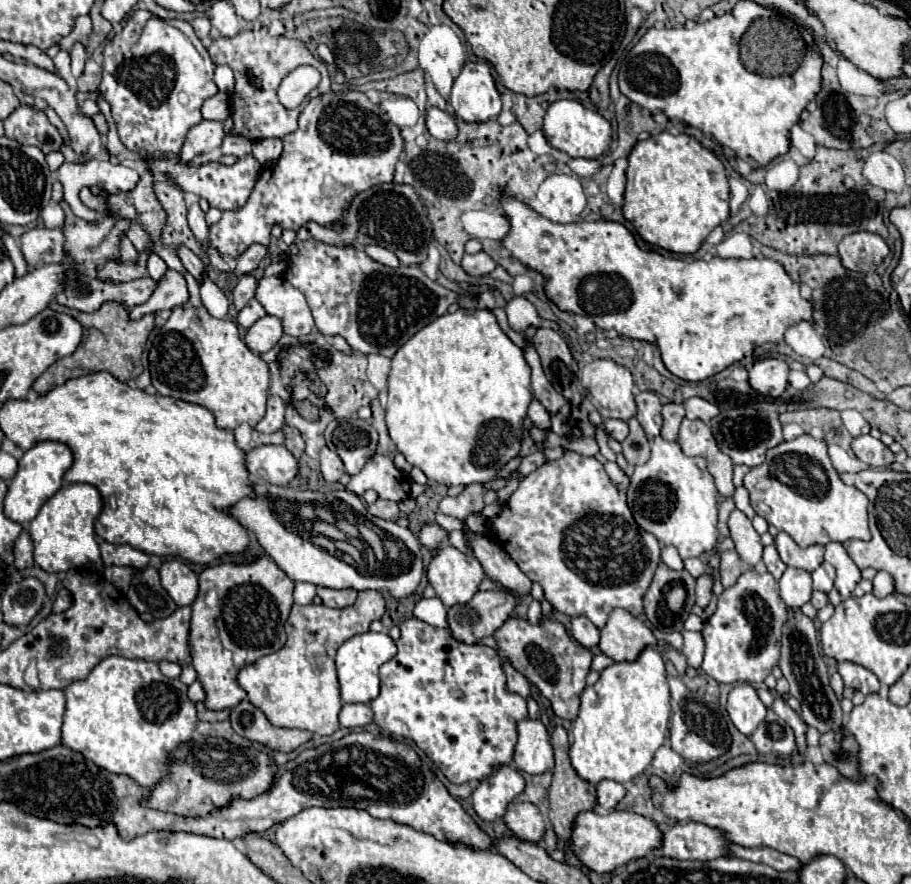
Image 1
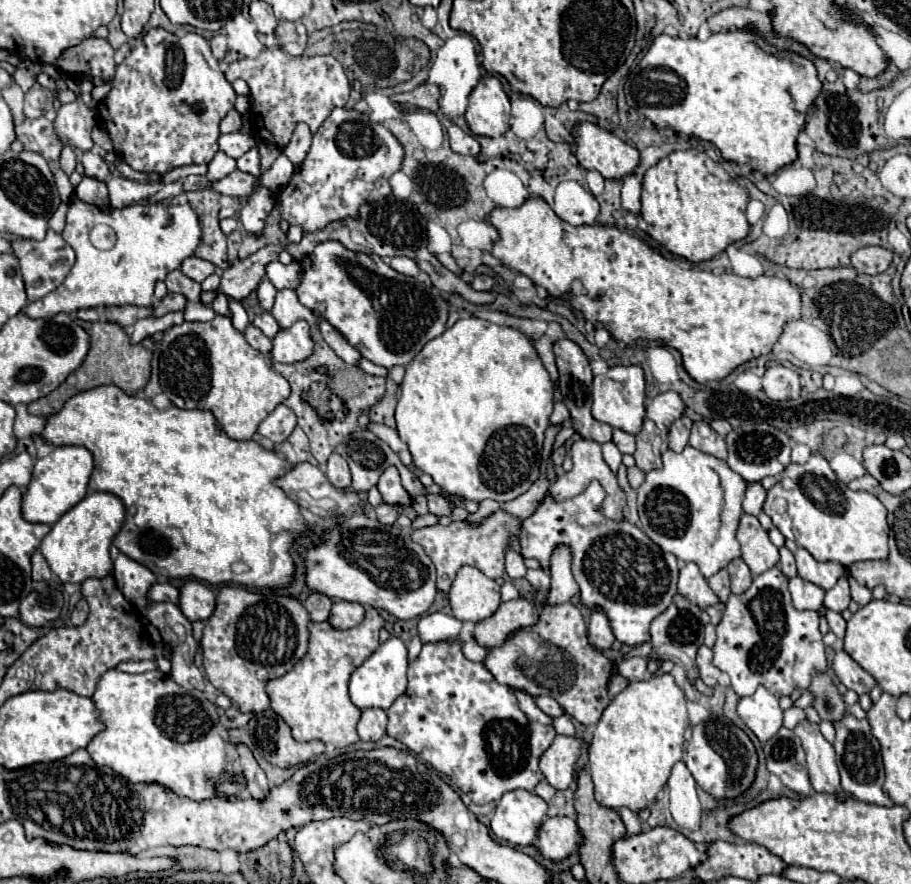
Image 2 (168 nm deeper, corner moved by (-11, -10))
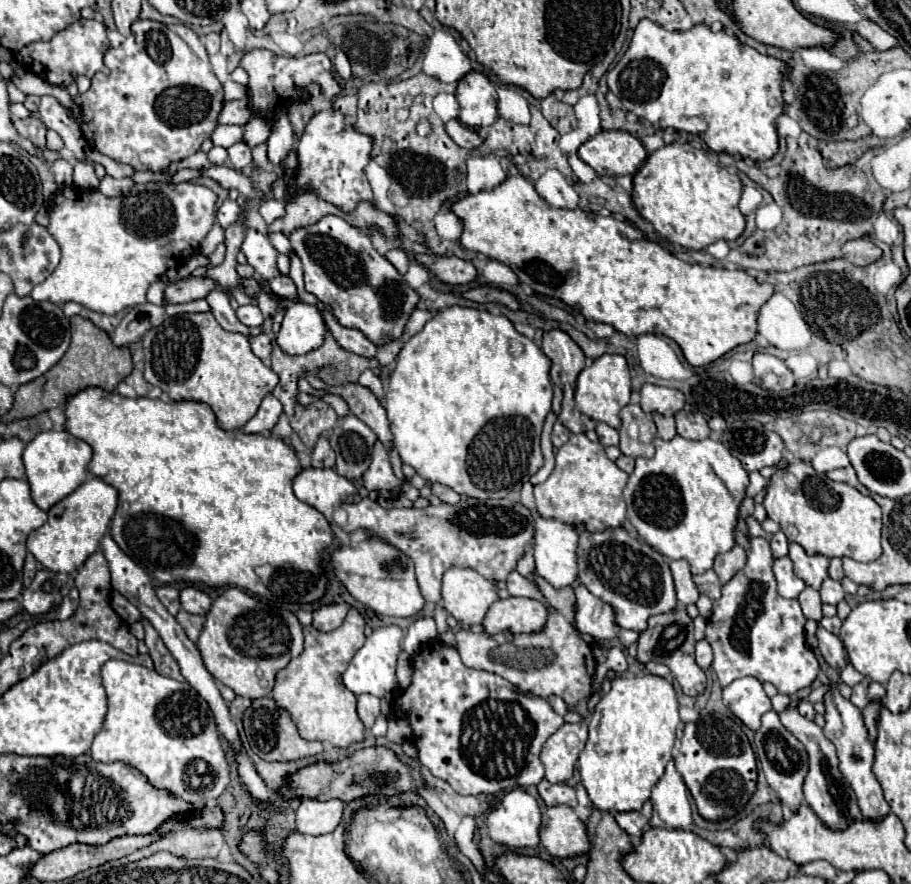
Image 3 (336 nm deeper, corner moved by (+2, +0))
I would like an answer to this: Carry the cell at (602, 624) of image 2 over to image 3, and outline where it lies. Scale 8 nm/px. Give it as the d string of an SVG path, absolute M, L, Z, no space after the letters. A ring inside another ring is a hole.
M582 584L574 588L576 592L576 628L582 634L592 636L598 642L610 640L616 636L616 622L614 622L614 614L612 608L602 602L600 598L592 596Z

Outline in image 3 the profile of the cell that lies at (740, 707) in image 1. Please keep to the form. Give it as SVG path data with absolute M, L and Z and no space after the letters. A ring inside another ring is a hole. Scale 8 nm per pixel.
M738 678L724 688L724 704L750 728L760 728L760 716L772 708L762 684L752 678Z

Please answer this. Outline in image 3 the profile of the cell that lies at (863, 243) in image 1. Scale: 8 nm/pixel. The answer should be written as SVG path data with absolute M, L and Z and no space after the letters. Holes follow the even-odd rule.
M866 238L850 240L842 246L842 258L852 262L854 266L868 266L868 264L876 262L880 256L882 256L882 250Z

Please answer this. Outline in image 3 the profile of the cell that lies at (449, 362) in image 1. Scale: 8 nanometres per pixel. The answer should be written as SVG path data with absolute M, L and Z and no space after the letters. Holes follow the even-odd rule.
M452 306L438 310L438 314L418 332L414 334L408 342L404 342L404 348L400 350L396 358L396 368L392 370L388 378L388 390L386 390L386 412L390 420L390 430L394 434L394 446L402 458L404 464L410 464L424 480L428 482L438 482L444 486L450 486L458 494L472 496L472 498L518 498L522 484L542 466L542 452L540 452L540 434L542 434L542 424L546 414L550 412L550 402L552 402L552 384L550 384L550 360L546 354L528 340L526 336L518 334L514 324L506 316L496 316L486 310L476 310L476 308L462 308L462 306Z

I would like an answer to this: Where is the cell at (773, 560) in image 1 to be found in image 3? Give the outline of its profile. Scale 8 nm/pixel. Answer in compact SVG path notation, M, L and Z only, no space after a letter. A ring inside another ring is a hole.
M782 532L772 534L770 536L770 548L772 548L774 558L784 558L788 554L788 540L786 540L786 536Z

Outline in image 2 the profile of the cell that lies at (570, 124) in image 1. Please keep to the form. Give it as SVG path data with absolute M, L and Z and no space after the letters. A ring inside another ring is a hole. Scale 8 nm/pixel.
M591 122L575 128L575 156L585 170L597 170L603 178L619 180L639 166L639 150L613 132Z

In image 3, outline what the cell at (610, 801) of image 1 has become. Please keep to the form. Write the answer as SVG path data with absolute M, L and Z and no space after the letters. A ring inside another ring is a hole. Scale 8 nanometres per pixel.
M646 802L638 812L622 812L622 814L614 814L616 822L620 824L620 828L624 828L632 840L638 840L642 836L642 832L646 830L648 826L648 820L652 816L652 804Z

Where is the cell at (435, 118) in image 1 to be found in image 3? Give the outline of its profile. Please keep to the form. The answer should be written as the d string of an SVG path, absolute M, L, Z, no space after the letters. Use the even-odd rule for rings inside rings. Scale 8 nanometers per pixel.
M458 120L446 122L446 132L458 146L462 146L466 150L474 150L474 148L478 148L482 144L482 140L476 134L476 130L472 130L468 126L462 126Z

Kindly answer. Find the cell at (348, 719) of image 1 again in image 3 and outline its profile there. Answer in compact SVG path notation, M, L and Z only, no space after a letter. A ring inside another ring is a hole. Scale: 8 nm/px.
M360 694L358 696L358 716L366 730L370 730L380 716L380 700L372 694Z

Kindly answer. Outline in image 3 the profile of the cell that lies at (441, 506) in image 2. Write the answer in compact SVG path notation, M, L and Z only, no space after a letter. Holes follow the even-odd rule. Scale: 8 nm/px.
M310 380L310 384L312 384L312 388L326 388L332 394L342 396L348 402L350 412L374 430L378 440L386 446L386 452L392 450L392 446L394 446L392 440L394 438L390 434L390 422L386 418L386 410L378 402L378 398L374 396L374 392L370 388L360 386L358 382L356 384L346 384L346 386L324 386L324 382L320 382L320 380Z

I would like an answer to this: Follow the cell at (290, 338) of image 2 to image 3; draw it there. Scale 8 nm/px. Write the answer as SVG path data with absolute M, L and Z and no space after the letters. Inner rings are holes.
M292 304L282 320L282 328L276 334L276 344L282 352L296 356L316 350L326 334L326 324L320 310L312 304Z

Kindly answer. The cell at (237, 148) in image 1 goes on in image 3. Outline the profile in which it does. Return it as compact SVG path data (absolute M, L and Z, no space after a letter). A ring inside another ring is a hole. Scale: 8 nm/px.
M238 142L228 148L228 158L236 170L244 170L252 164L252 150L246 146L246 142Z

